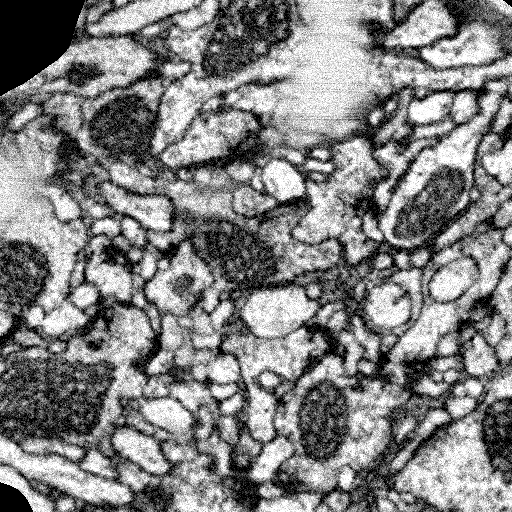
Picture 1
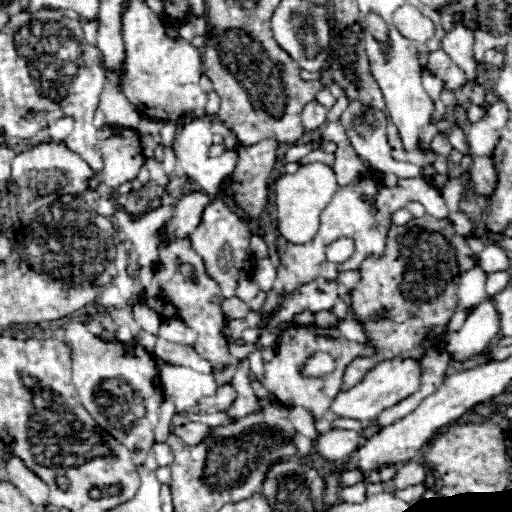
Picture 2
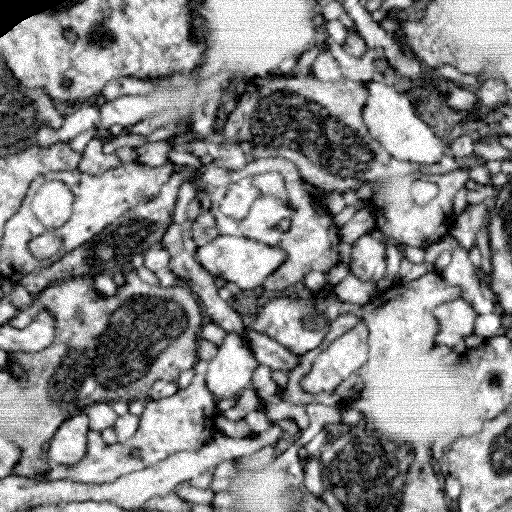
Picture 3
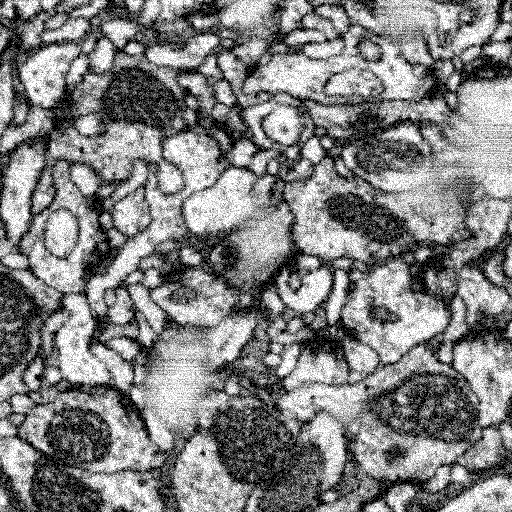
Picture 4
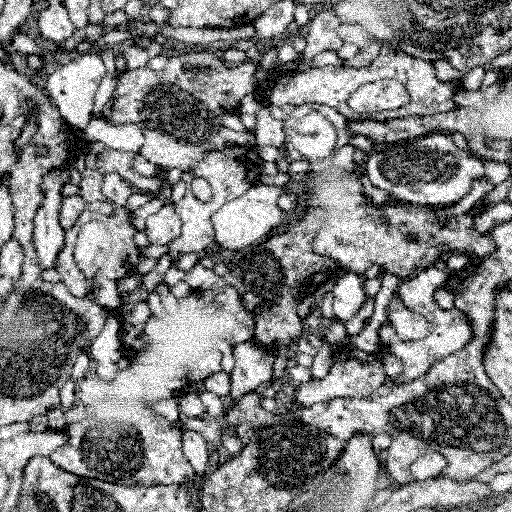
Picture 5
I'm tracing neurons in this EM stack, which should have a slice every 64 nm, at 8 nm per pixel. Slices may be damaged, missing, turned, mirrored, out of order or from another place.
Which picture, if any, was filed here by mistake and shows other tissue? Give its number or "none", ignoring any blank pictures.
none

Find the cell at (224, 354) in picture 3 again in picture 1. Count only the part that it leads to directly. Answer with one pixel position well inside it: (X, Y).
(282, 180)

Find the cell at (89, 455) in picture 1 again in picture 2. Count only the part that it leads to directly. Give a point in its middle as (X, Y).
(337, 444)

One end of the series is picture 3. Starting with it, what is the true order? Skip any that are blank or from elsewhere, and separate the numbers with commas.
3, 2, 4, 5, 1

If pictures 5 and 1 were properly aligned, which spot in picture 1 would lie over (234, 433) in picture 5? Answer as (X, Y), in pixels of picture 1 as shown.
(104, 187)

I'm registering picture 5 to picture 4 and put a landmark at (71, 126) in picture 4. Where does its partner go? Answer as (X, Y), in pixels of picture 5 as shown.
(102, 139)

